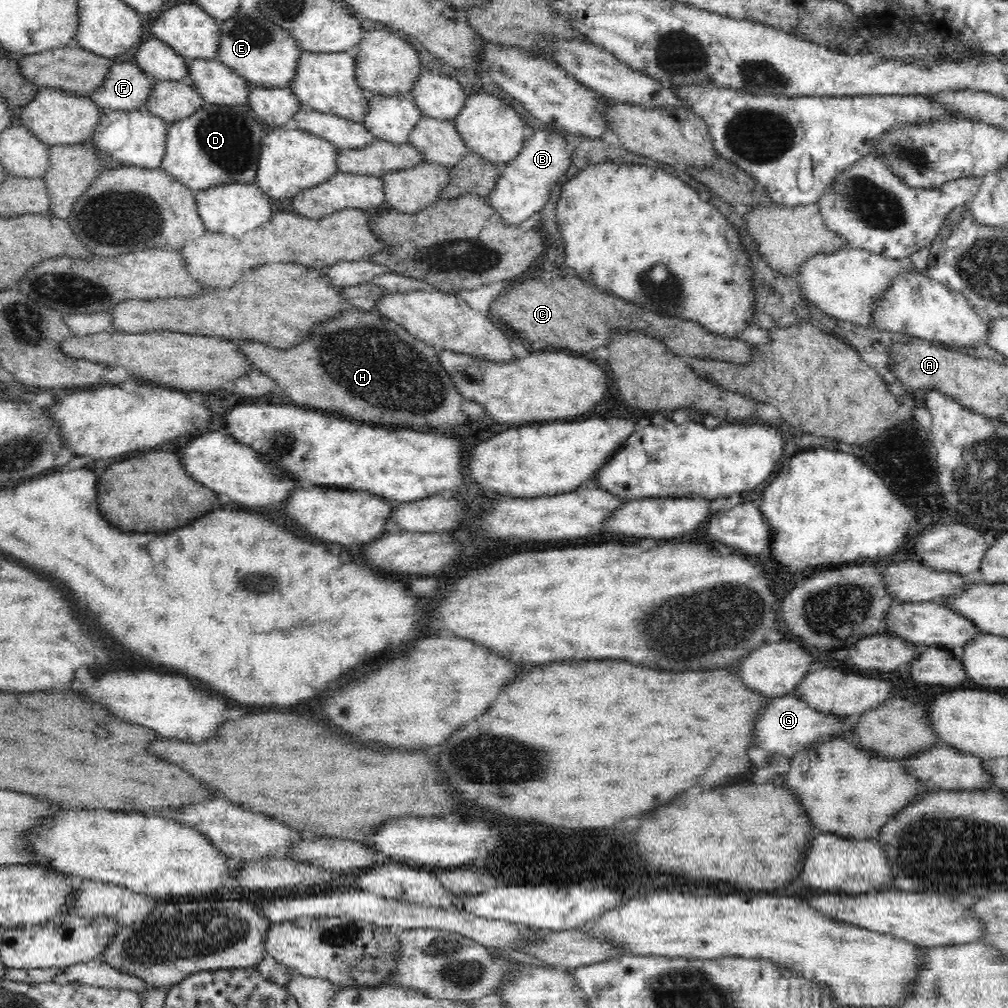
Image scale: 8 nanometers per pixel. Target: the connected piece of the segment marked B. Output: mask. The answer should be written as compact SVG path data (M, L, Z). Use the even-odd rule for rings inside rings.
M549 127L536 129L532 136L525 138L518 154L500 167L499 177L485 199L500 221L509 226L520 226L544 206L550 187L564 174L569 164L570 149L566 146L566 140Z

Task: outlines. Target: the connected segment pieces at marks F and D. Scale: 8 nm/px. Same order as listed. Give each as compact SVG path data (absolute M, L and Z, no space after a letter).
M114 62L90 97L101 110L143 109L151 84L136 63Z
M204 105L167 128L161 167L191 191L220 183L254 183L261 145L262 126L242 105Z

